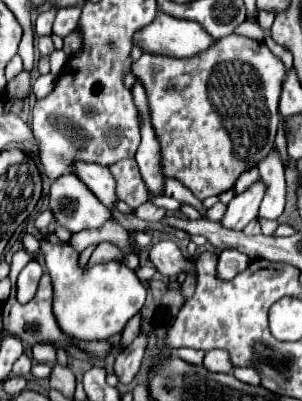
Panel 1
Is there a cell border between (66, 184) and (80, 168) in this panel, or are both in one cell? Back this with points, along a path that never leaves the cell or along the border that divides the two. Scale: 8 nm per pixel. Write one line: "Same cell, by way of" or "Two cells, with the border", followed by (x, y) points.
Two cells, with the border (73, 171), (111, 212)

